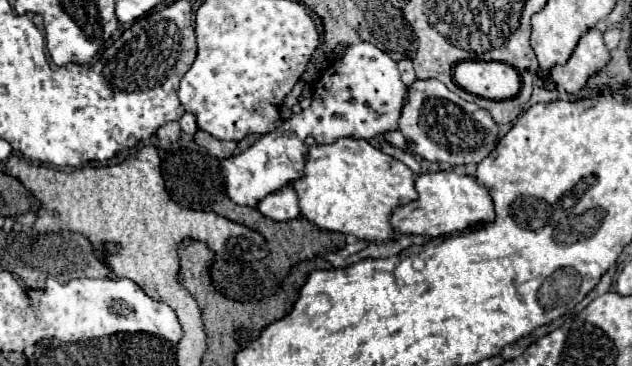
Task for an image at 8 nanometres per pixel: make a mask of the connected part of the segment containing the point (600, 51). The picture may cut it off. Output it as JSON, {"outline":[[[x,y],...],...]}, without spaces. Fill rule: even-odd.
{"outline":[[[593,27],[585,35],[581,35],[569,61],[551,69],[551,77],[567,93],[577,93],[593,73],[609,63],[609,59],[611,55],[603,43],[603,33]]]}

